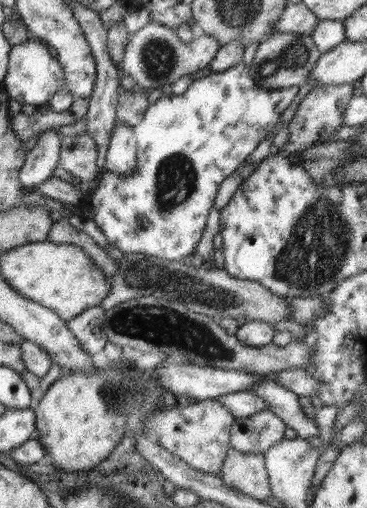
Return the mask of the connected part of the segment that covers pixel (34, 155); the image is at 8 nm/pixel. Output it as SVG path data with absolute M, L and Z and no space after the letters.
M51 129L39 135L36 146L26 153L26 162L17 178L19 184L29 189L52 177L60 161L61 139L61 133Z

